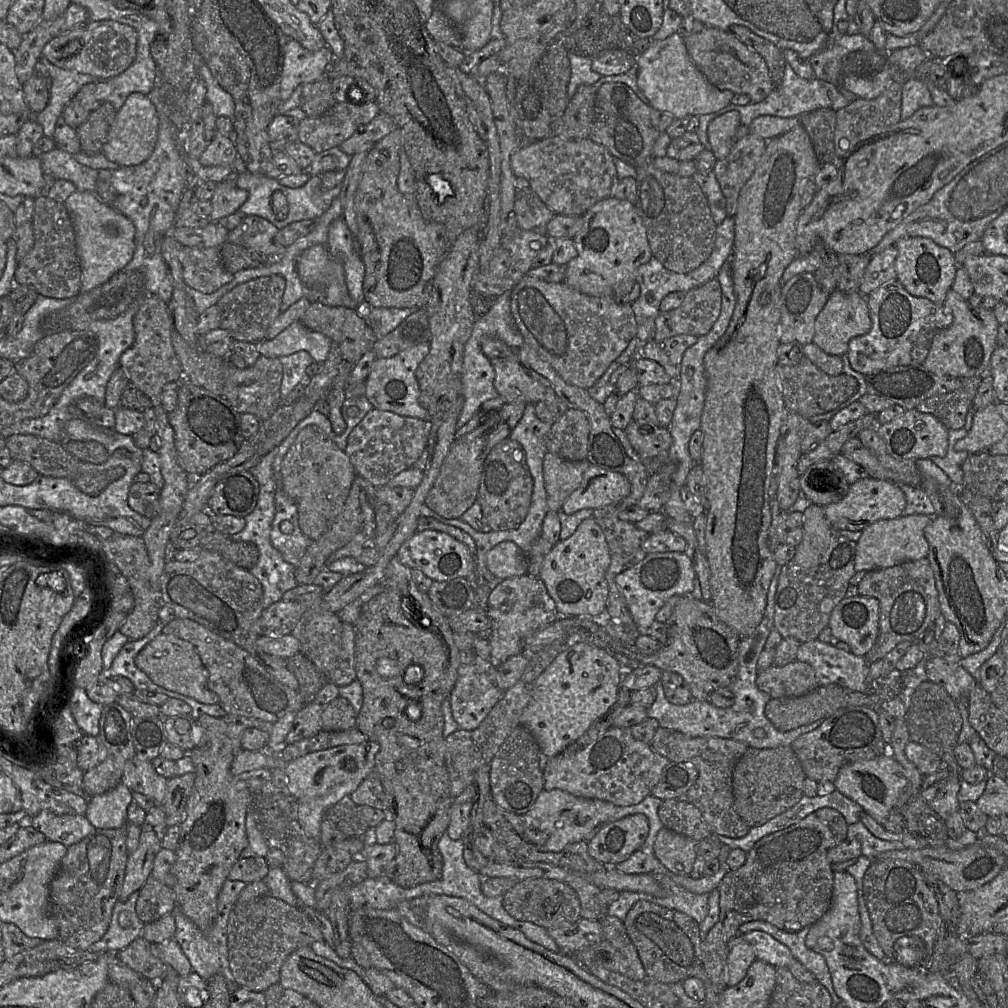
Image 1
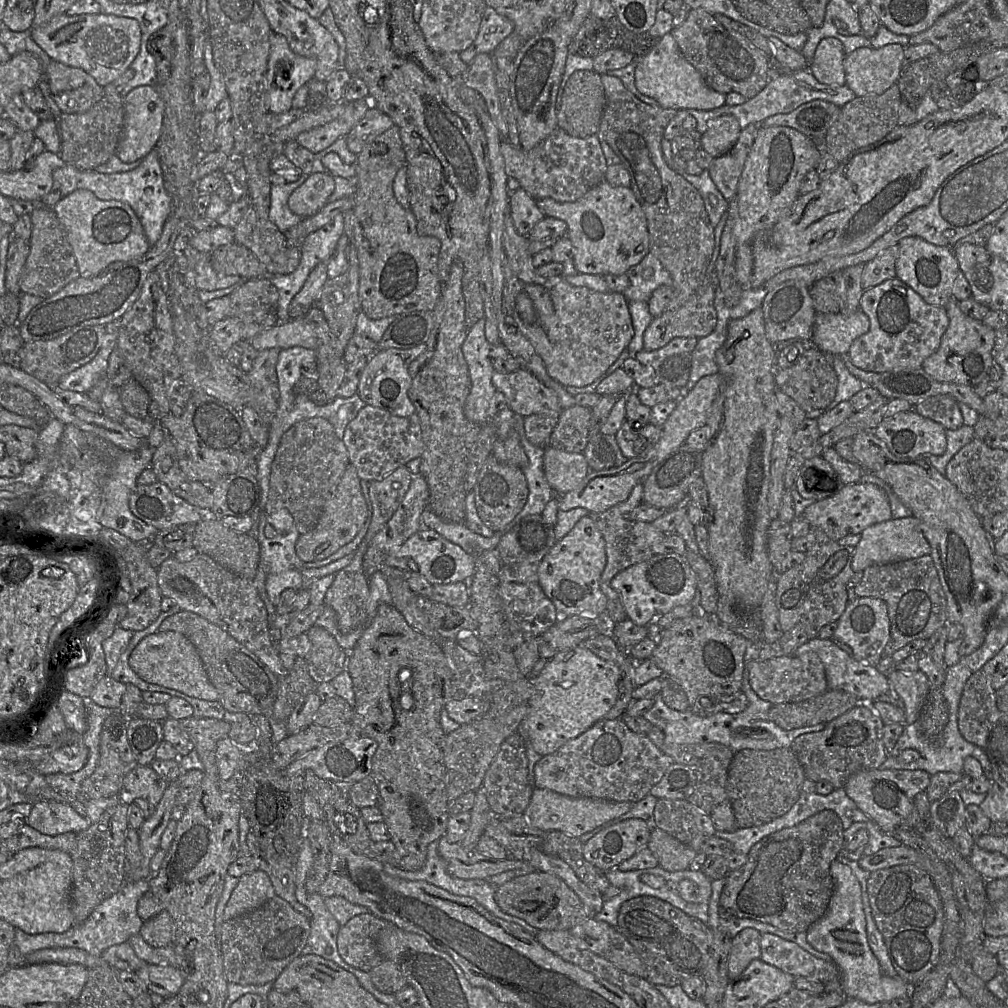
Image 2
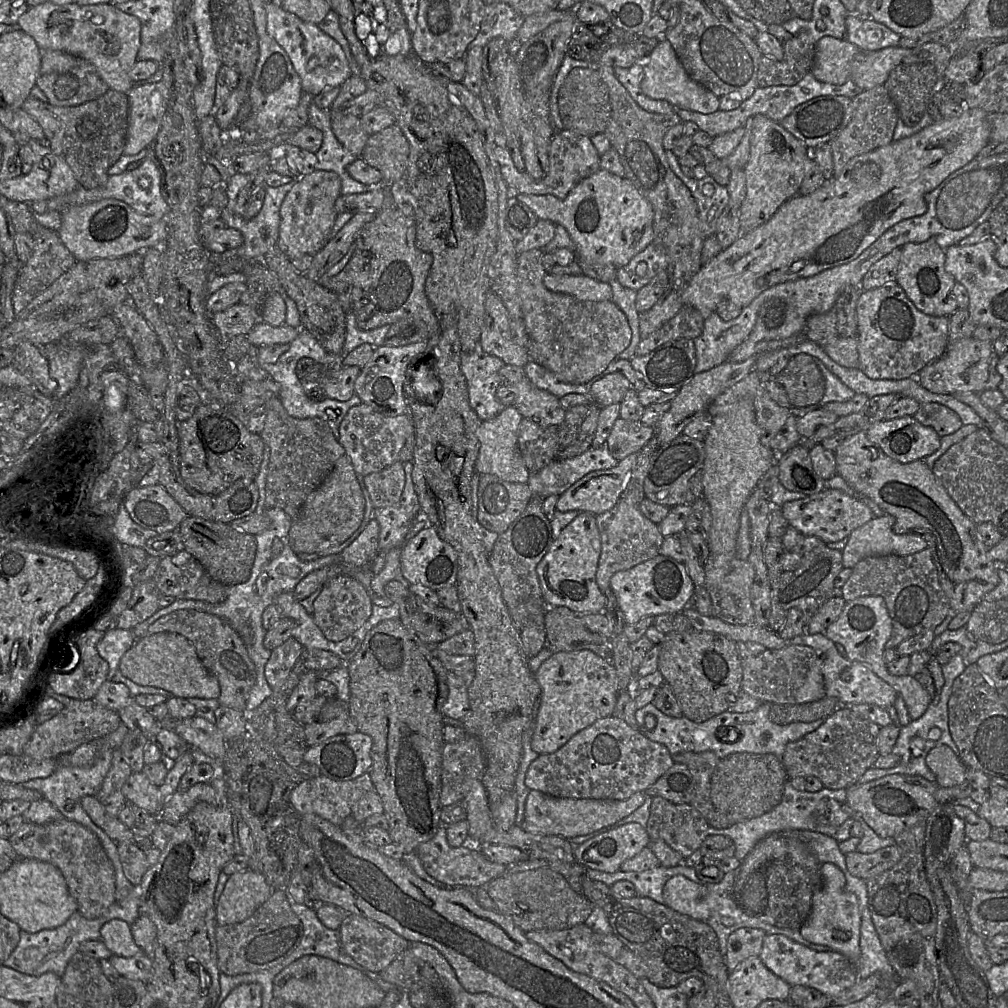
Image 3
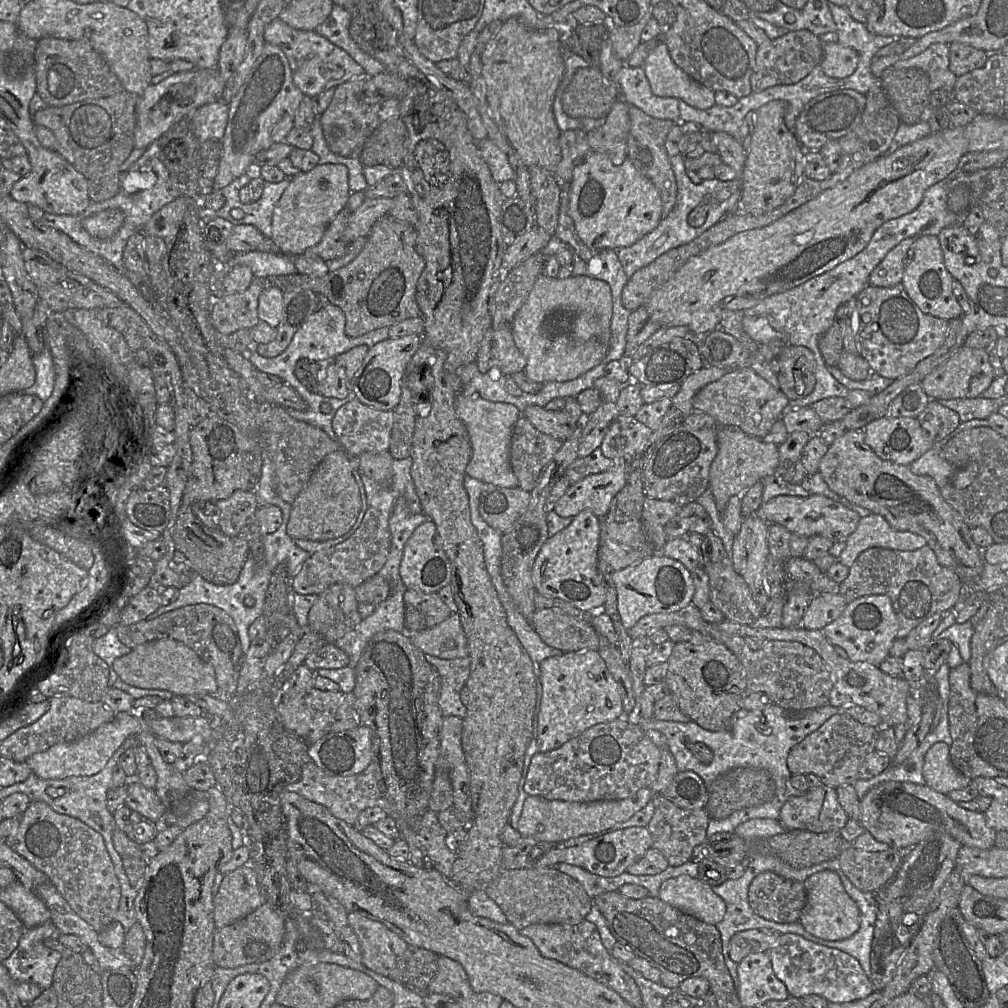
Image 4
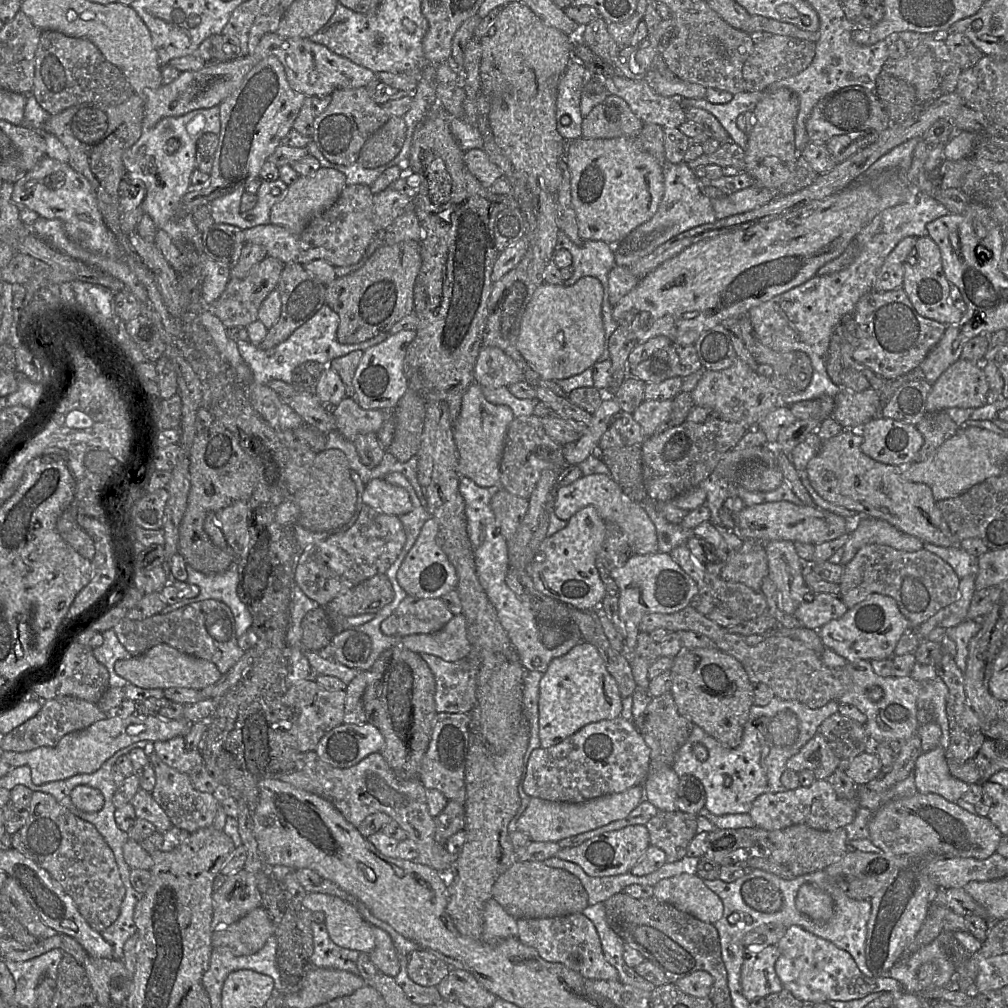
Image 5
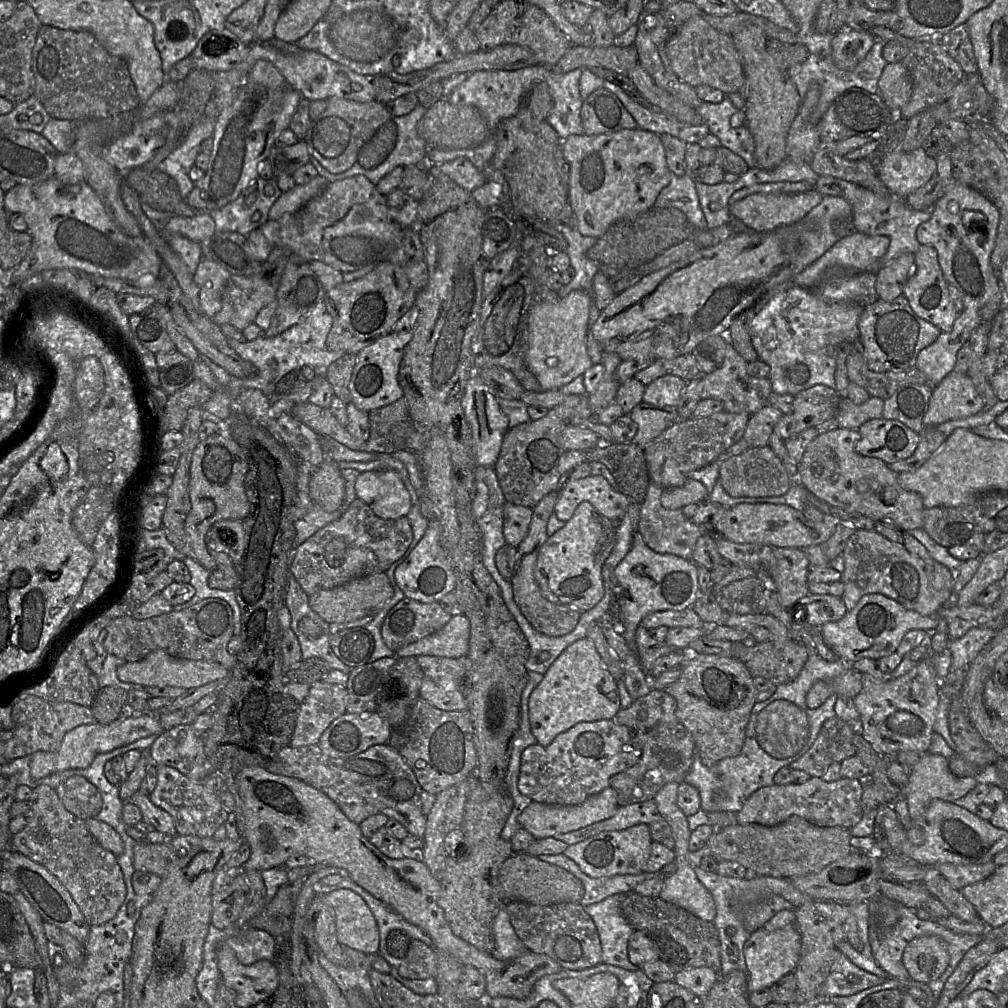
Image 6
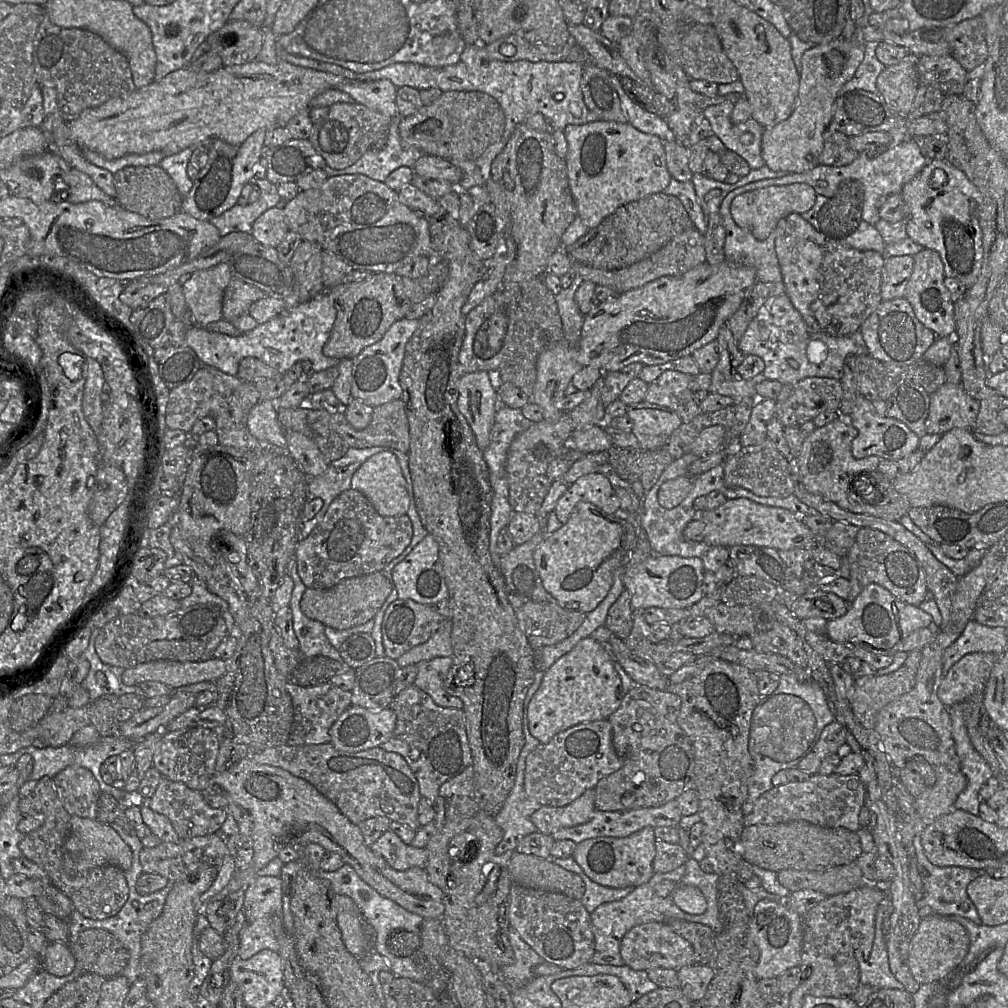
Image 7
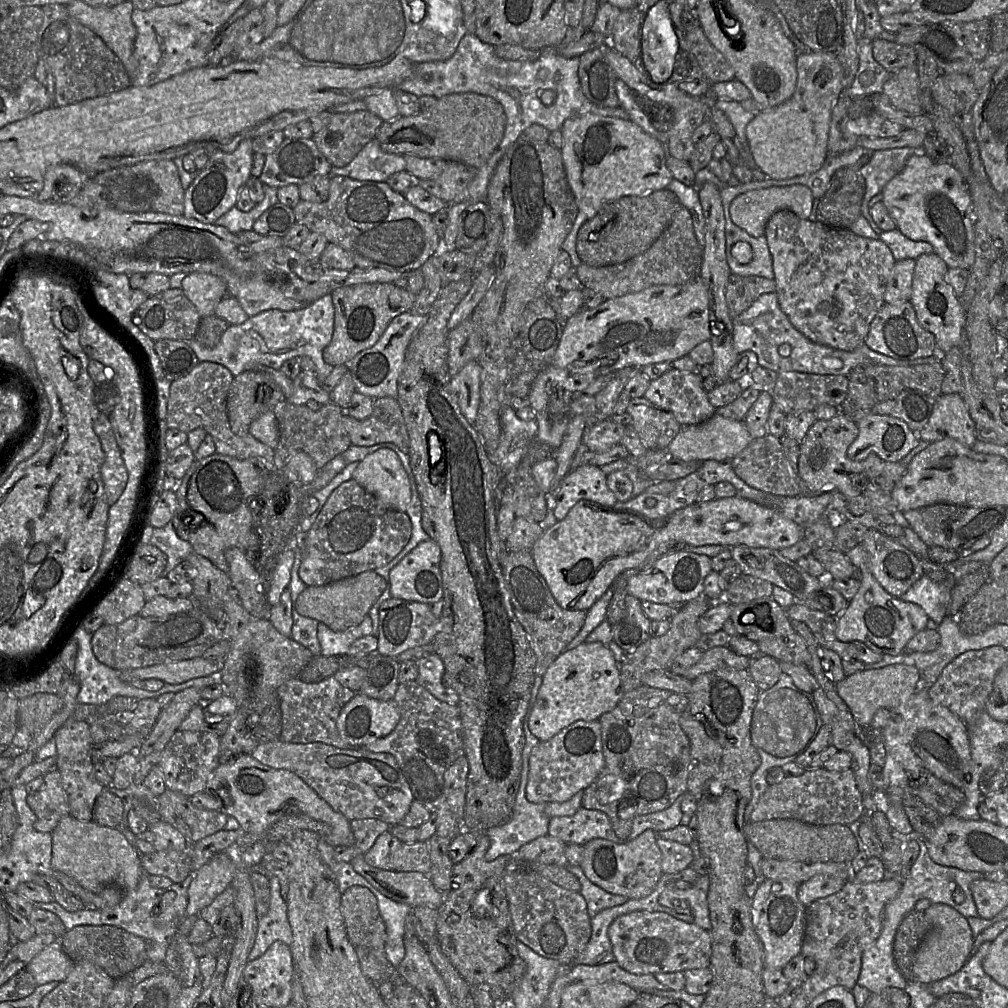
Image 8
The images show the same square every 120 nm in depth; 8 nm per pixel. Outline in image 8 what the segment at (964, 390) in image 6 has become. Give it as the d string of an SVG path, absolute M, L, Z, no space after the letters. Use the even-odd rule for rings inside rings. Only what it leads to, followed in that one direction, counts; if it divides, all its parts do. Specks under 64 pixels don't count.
M941 393L933 401L927 424L917 433L920 440L932 443L953 438L972 448L976 442L975 425L961 393Z

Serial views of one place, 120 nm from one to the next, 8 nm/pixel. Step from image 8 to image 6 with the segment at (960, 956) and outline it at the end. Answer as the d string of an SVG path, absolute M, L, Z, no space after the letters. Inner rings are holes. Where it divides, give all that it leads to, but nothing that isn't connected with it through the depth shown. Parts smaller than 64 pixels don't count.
M937 936L915 938L903 953L903 964L910 978L923 984L937 980L945 972L949 961L947 947Z

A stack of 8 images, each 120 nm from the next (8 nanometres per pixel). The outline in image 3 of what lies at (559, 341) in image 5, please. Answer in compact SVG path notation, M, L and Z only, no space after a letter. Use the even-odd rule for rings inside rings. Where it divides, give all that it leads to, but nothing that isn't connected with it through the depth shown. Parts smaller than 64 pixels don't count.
M547 273L543 279L545 287L556 293L564 293L580 301L612 301L612 288L586 275L553 275Z

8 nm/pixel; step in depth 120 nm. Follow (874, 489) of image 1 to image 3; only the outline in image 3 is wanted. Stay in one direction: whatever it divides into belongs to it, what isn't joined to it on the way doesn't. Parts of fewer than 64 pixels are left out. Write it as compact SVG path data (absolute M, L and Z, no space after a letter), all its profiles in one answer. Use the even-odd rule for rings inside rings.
M825 489L804 499L784 503L780 510L788 525L804 536L815 536L823 543L839 542L874 518L871 509L858 499L837 489Z

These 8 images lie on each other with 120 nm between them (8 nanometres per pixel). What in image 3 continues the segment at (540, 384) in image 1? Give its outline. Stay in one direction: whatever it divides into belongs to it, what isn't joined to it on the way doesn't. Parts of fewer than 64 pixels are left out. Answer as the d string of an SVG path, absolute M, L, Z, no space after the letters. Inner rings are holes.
M527 377L511 386L515 394L514 407L523 418L544 427L560 426L563 423L566 409L562 407L558 397L538 388Z

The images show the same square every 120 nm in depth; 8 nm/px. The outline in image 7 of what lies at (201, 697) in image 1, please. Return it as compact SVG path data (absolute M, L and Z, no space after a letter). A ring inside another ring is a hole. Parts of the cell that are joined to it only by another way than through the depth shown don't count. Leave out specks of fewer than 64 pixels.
M215 657L198 662L159 659L125 669L122 682L127 686L135 686L155 681L177 689L204 681L216 682L225 672L225 661Z

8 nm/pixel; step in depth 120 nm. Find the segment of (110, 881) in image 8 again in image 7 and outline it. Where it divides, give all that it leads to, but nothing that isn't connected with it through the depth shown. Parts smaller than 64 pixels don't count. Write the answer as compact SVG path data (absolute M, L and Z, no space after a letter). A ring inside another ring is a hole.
M71 816L70 830L64 846L66 851L74 859L78 872L88 872L95 867L105 865L117 866L125 872L132 865L133 855L130 847L113 828L100 823L96 819L91 820L79 816Z

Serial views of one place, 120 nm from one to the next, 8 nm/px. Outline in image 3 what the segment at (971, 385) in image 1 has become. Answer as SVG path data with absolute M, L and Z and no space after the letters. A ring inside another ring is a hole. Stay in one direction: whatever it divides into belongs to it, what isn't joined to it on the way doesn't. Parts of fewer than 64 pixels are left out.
M921 403L914 418L924 426L933 428L940 437L956 432L963 423L952 409L936 403Z

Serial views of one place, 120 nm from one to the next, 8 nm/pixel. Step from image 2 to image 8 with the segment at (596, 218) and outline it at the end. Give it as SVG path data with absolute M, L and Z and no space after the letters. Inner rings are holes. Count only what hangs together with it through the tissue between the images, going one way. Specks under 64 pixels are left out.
M589 113L567 119L561 133L563 135L561 154L567 180L579 211L586 215L587 220L594 218L608 203L626 196L642 196L656 190L667 189L674 179L667 166L663 144L630 120Z

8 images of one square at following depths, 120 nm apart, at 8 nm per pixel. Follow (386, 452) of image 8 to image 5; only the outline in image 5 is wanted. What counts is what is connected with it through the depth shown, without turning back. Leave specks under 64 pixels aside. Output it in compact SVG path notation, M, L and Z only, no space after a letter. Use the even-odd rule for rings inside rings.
M372 479L365 484L362 500L364 504L388 515L401 516L411 510L408 492L385 479Z

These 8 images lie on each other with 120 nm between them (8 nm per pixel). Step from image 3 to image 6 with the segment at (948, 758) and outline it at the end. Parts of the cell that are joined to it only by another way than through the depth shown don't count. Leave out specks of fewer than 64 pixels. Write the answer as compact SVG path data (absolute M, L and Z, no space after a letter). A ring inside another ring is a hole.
M925 753L913 766L907 784L900 789L901 795L907 801L909 816L911 820L915 820L924 813L932 800L940 799L954 803L969 794L976 784L975 777L955 776L949 769L948 759L943 755Z

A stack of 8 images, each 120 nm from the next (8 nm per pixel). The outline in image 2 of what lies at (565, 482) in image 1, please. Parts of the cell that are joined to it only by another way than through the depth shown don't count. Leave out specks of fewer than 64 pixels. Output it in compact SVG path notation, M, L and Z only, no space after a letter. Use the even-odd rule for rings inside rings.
M549 446L545 448L544 474L557 496L575 489L589 471L583 453L566 452Z

